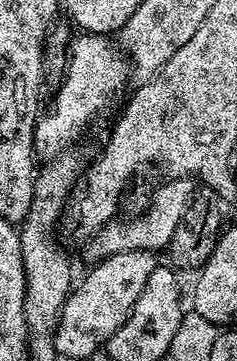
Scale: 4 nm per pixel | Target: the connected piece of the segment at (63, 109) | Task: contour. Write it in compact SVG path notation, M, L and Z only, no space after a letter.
M82 33L78 38L71 40L68 45L68 56L61 74L62 86L54 97L54 109L41 114L34 123L34 151L39 158L49 159L58 156L59 153L69 150L73 141L78 141L86 133L86 128L117 99L126 85L126 80L131 80L132 66L123 50L117 44L114 45L109 36L101 33Z

